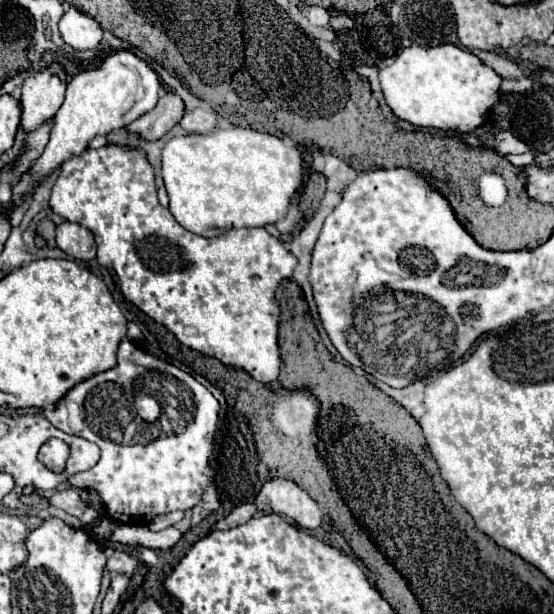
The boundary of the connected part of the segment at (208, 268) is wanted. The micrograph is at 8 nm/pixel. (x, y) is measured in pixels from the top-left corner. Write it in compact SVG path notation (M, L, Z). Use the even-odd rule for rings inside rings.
M113 144L97 150L89 148L63 162L49 204L55 214L91 230L97 242L97 262L117 272L123 296L173 332L181 344L213 356L227 366L243 368L265 386L277 384L281 368L277 324L281 310L275 300L275 290L283 278L291 278L297 264L297 258L279 238L271 236L265 228L235 228L217 238L203 238L185 230L167 208L161 208L153 168L145 154Z

